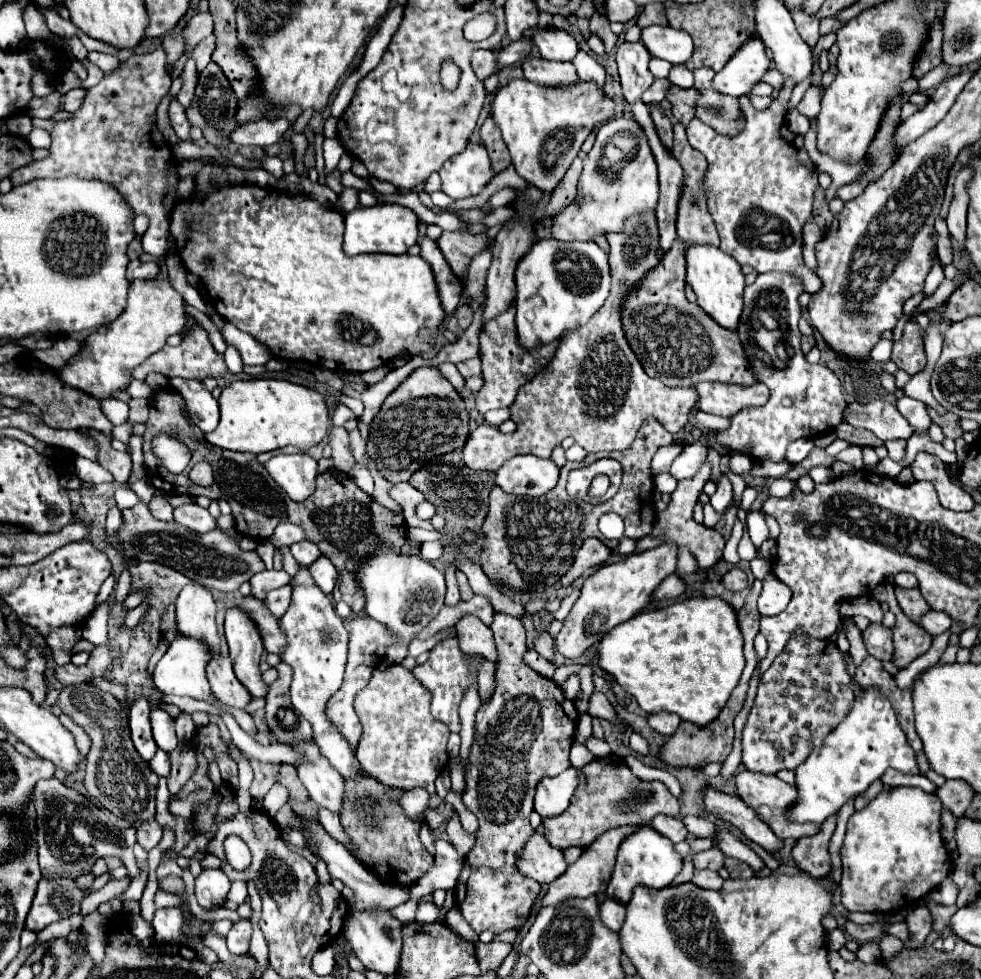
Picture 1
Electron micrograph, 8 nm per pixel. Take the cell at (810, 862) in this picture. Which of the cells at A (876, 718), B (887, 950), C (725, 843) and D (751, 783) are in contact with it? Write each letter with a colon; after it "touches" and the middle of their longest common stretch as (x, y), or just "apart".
A: touches (828, 817)
B: apart
C: apart
D: touches (809, 835)

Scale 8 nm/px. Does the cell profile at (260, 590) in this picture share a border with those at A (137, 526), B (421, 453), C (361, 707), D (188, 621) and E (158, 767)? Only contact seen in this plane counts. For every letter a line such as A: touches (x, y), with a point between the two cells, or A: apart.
A: touches (257, 573)
B: apart
C: apart
D: apart
E: apart

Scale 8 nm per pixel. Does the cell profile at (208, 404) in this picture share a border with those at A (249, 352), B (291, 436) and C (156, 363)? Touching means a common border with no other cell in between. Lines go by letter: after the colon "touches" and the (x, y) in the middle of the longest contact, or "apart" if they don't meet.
A: apart
B: touches (218, 420)
C: touches (186, 379)

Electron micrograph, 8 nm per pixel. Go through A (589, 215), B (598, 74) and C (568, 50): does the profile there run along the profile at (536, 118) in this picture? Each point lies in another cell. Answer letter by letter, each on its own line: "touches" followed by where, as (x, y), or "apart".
A: touches (606, 122)
B: touches (593, 80)
C: apart

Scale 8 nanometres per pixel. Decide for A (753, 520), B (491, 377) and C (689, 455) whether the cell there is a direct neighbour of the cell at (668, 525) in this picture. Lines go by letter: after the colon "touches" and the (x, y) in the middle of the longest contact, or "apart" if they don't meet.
A: apart
B: apart
C: touches (693, 475)

